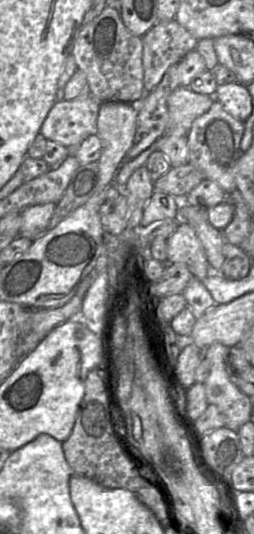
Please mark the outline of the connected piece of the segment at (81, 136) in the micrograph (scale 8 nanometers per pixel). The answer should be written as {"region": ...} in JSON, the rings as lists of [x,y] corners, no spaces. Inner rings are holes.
{"region":[[[91,94],[74,100],[59,100],[50,109],[40,128],[47,139],[66,147],[79,146],[97,133],[102,102]]]}

